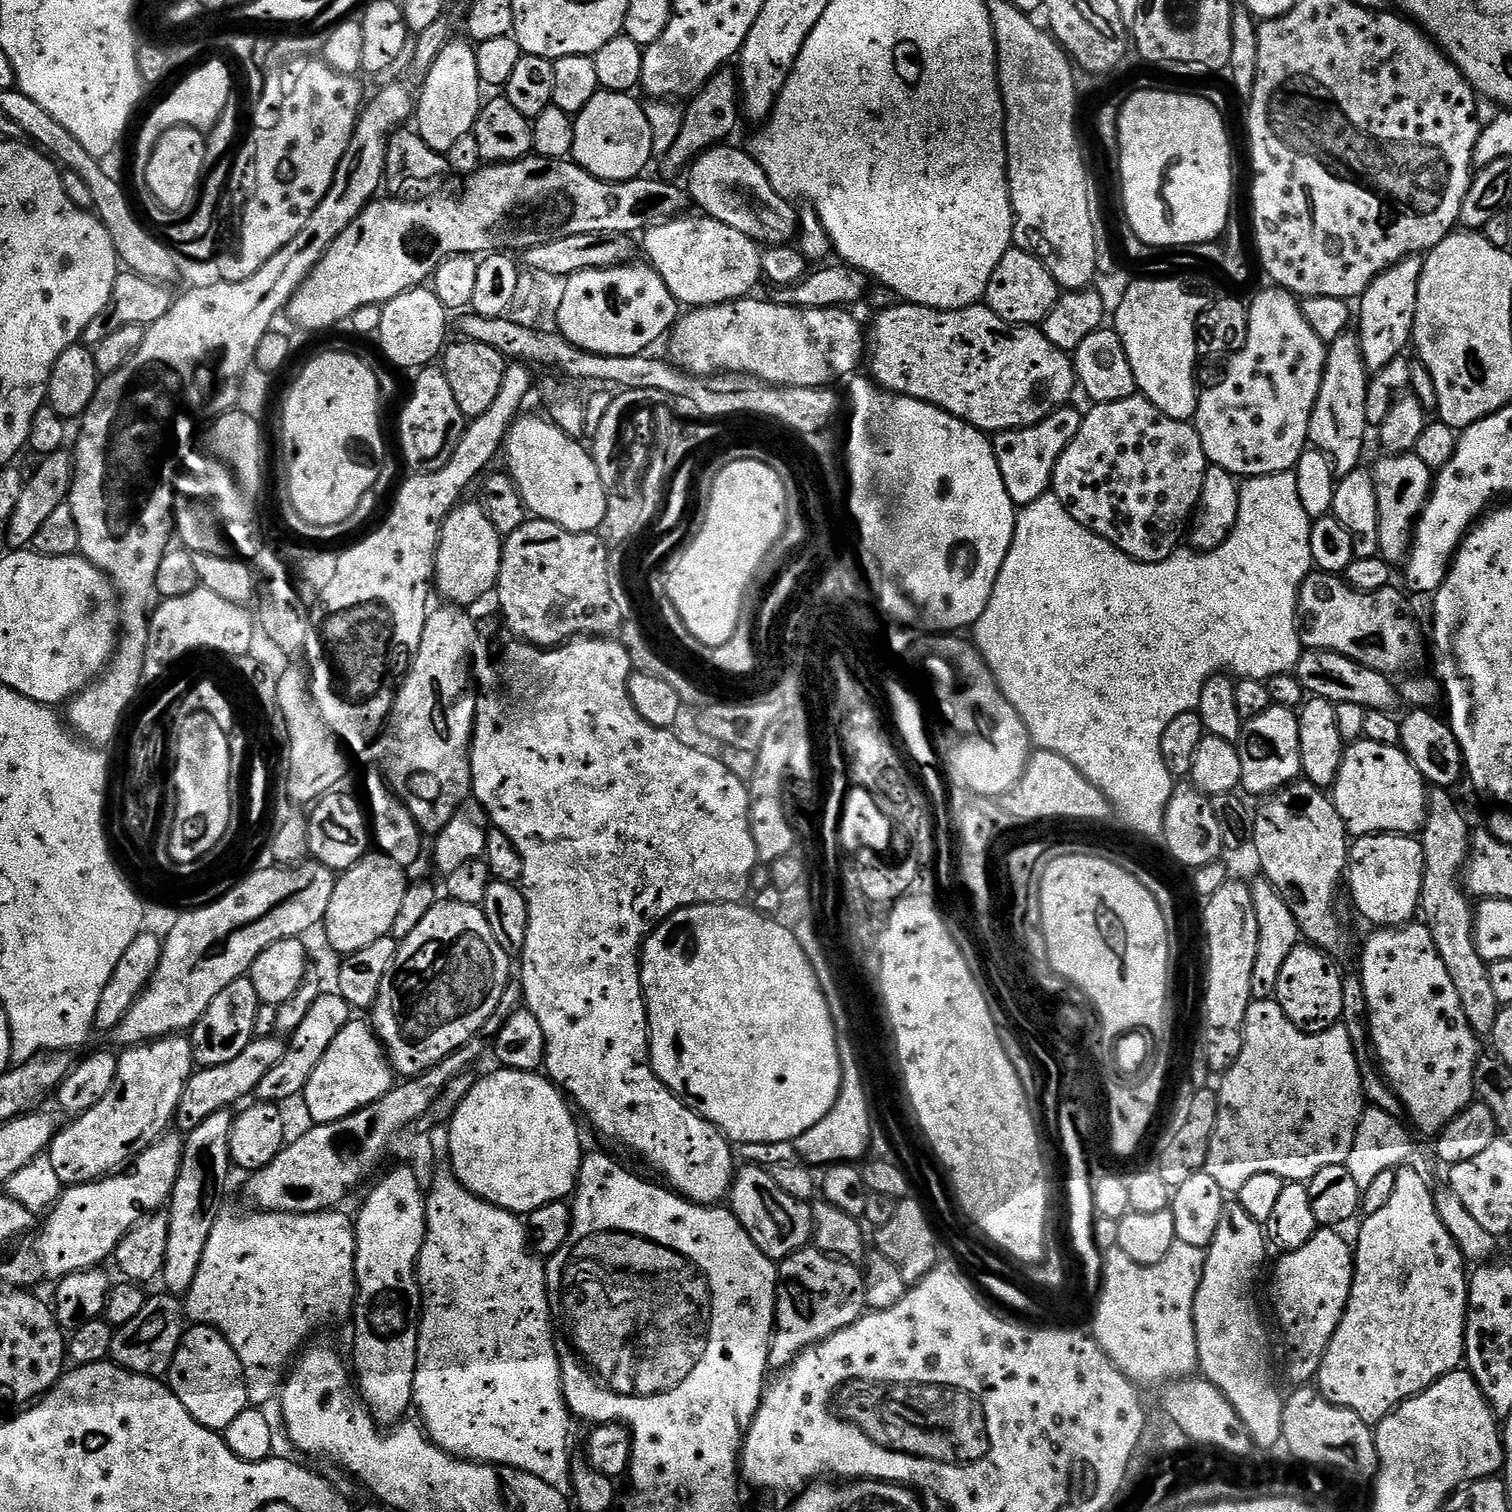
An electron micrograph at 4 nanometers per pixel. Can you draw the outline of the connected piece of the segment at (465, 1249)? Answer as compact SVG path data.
M445 1174L445 1176L438 1177L437 1180L433 1182L432 1188L430 1184L426 1192L426 1238L422 1246L422 1254L416 1263L416 1281L420 1284L422 1307L420 1310L420 1319L418 1321L420 1333L418 1334L418 1354L416 1355L416 1373L414 1374L414 1394L412 1395L412 1403L415 1411L420 1411L418 1420L424 1431L428 1433L429 1440L431 1440L433 1444L437 1444L444 1452L448 1452L450 1455L461 1460L471 1460L478 1464L500 1464L504 1468L517 1468L526 1474L534 1474L534 1478L542 1478L542 1482L546 1482L546 1486L554 1486L554 1490L567 1493L572 1487L570 1455L568 1456L568 1420L570 1421L570 1413L568 1410L568 1403L564 1401L564 1387L560 1381L560 1359L556 1353L556 1338L552 1326L550 1302L548 1301L548 1273L546 1271L546 1264L541 1257L537 1256L536 1253L532 1251L529 1245L528 1229L525 1221L521 1219L517 1213L496 1208L490 1202L478 1198L470 1190L466 1190L466 1186L462 1186L455 1176Z

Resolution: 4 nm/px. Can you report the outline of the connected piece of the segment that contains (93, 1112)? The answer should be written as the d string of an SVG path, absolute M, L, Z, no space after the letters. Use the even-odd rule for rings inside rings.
M173 1034L125 1047L116 1061L114 1086L110 1086L106 1098L102 1098L102 1102L98 1102L90 1110L79 1113L73 1119L76 1120L73 1124L68 1124L65 1128L63 1125L46 1149L50 1166L54 1166L54 1174L58 1174L61 1185L89 1184L92 1180L102 1180L105 1176L123 1169L133 1159L134 1154L139 1153L153 1137L163 1137L166 1132L164 1127L173 1123L182 1090L186 1090L186 1082L192 1077L193 1071L192 1041L187 1035Z

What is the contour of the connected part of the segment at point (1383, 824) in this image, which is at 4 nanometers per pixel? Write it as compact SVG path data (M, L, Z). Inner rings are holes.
M1363 738L1349 743L1336 775L1336 783L1330 789L1332 800L1336 803L1338 814L1348 828L1349 837L1395 834L1415 837L1424 827L1428 813L1428 794L1424 776L1410 762L1408 755L1399 746L1382 746L1382 742L1370 742Z

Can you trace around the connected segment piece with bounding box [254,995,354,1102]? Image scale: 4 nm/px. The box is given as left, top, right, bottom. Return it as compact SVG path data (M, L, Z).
M320 995L314 1002L313 1006L306 1013L306 1018L302 1019L302 1024L292 1032L290 1039L287 1041L282 1062L258 1082L254 1096L260 1102L281 1102L280 1100L292 1100L301 1095L310 1082L310 1074L314 1074L314 1066L322 1062L322 1054L330 1050L330 1042L338 1038L340 1031L345 1028L349 1020L353 1019L354 1009L348 1003L338 996Z

